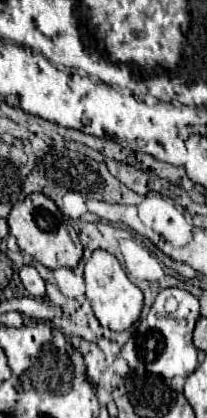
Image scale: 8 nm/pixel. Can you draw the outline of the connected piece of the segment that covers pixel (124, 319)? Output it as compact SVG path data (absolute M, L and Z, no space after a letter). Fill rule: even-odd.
M94 250L94 254L86 262L86 296L92 304L98 322L114 332L130 328L138 320L144 306L142 290L128 280L116 256L112 256L106 250Z

